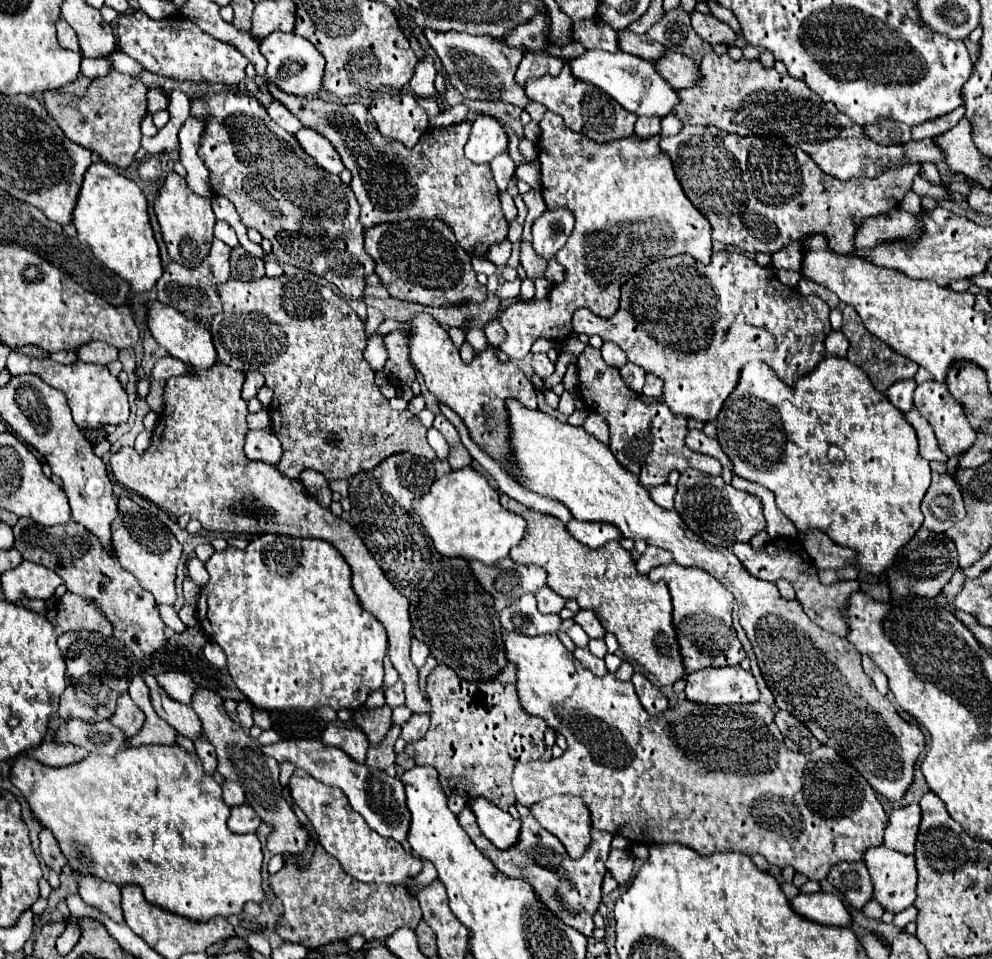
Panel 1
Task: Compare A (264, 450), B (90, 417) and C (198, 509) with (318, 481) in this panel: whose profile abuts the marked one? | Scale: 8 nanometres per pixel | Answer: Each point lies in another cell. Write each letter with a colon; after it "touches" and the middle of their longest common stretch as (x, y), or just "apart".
A: apart
B: apart
C: touches (312, 496)

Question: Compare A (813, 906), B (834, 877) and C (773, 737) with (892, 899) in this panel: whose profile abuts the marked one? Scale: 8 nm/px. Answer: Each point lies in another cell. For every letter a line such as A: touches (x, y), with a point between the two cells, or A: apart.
A: apart
B: touches (869, 876)
C: touches (868, 848)

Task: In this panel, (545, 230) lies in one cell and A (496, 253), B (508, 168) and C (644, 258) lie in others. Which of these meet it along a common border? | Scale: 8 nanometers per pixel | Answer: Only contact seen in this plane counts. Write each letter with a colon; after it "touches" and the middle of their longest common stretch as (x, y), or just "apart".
A: apart
B: apart
C: touches (572, 226)

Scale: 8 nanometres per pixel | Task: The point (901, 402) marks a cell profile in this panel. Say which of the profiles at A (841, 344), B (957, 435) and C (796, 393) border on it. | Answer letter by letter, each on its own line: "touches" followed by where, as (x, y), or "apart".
A: apart
B: touches (912, 396)
C: touches (892, 403)

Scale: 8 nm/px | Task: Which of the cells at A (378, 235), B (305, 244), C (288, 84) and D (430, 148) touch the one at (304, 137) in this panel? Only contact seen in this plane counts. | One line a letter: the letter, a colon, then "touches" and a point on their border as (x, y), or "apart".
A: apart
B: touches (312, 157)
C: apart
D: touches (328, 141)

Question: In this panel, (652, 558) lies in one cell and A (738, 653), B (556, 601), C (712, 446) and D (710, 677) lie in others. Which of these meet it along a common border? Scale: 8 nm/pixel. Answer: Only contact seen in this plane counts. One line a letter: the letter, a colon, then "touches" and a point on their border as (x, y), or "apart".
A: touches (659, 565)
B: apart
C: apart
D: apart

